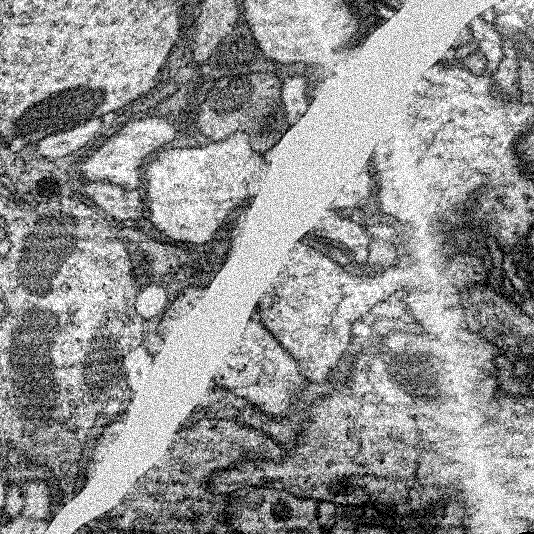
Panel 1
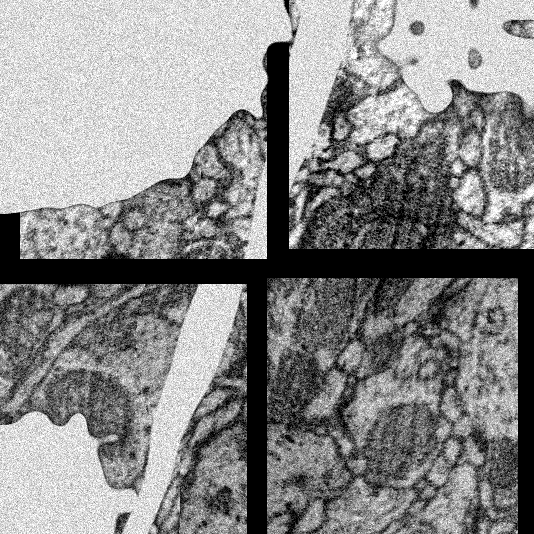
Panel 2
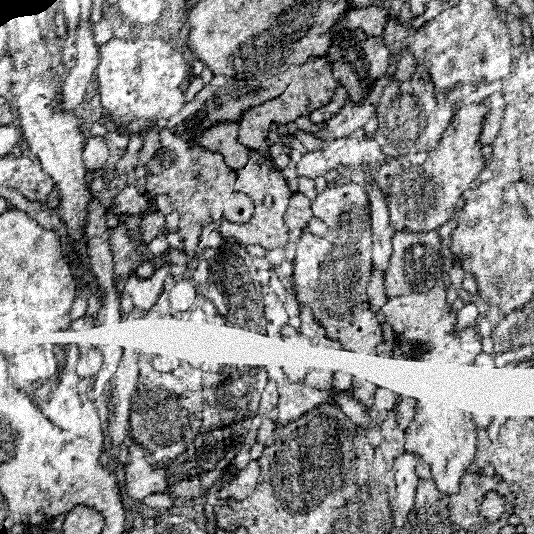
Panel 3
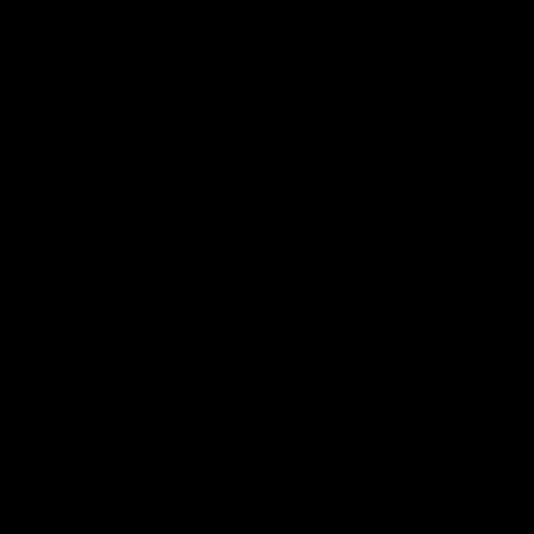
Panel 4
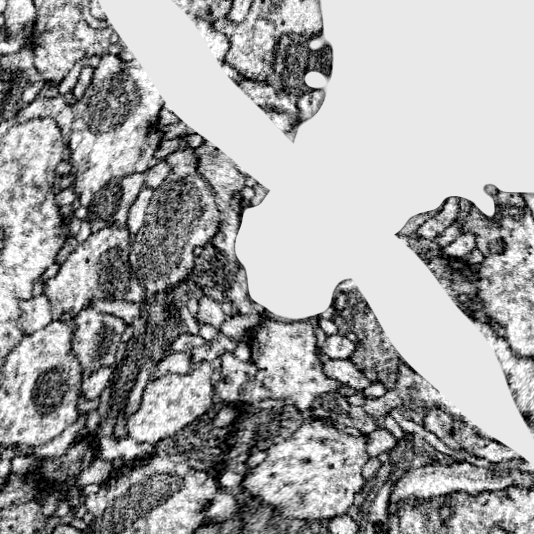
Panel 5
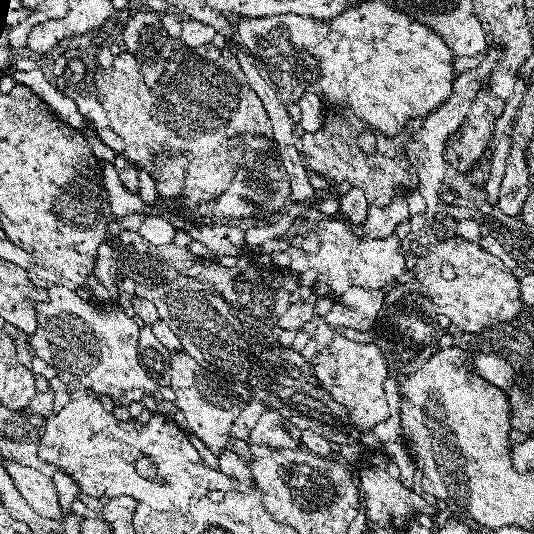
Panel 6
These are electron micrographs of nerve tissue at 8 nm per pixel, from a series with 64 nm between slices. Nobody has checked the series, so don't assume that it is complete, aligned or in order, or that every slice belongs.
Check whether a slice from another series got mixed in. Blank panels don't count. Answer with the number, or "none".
1

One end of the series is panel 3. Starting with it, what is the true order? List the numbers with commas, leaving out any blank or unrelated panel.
3, 5, 6, 2

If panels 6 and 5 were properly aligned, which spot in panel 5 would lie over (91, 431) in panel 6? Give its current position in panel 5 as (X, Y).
(24, 163)

